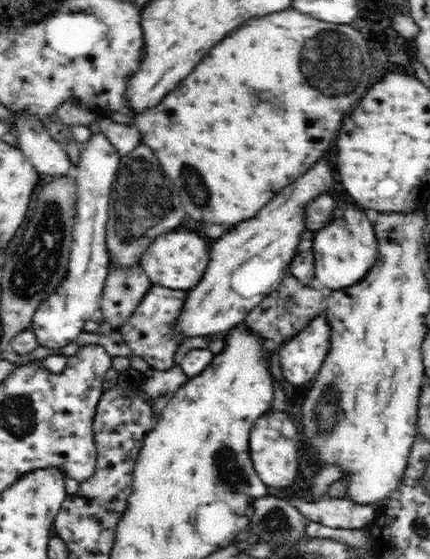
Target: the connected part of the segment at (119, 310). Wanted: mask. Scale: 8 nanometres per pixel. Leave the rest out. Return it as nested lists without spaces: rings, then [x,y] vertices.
[[[111,260],[98,312],[103,322],[119,329],[137,310],[147,291],[150,291],[153,284],[149,279],[140,264],[123,269]]]

